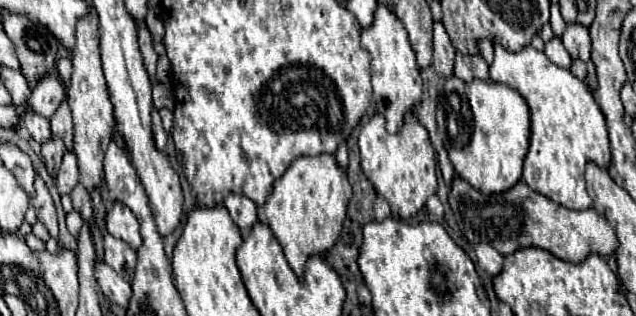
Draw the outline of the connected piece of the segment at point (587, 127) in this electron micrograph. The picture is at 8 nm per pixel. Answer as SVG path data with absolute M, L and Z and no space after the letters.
M495 42L495 58L489 66L489 78L515 88L529 106L531 138L521 176L527 186L565 208L591 208L593 202L585 190L583 178L585 164L595 162L607 170L611 150L605 116L585 82L577 80L569 70L553 64L533 46L525 46L521 52L509 52L499 42Z

